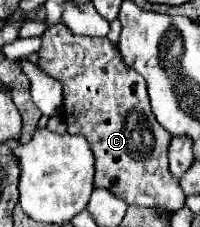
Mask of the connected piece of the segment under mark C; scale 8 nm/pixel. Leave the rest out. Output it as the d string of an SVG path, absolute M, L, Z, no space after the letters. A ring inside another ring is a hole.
M58 21L42 35L36 65L62 83L62 117L68 133L84 135L96 155L96 187L112 191L128 205L160 205L168 211L184 205L184 193L168 169L170 133L150 111L142 75L122 63L118 47L108 37L74 35Z

